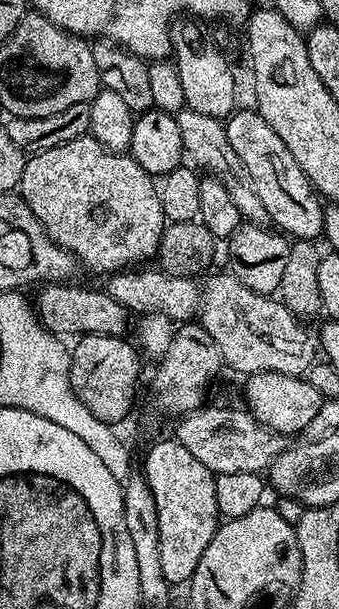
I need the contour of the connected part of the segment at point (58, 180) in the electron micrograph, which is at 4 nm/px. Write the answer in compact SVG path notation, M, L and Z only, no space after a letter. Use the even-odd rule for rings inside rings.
M87 133L82 138L67 140L67 144L59 144L59 148L47 148L47 152L28 155L19 197L25 201L27 208L31 208L49 239L72 254L84 269L86 266L97 274L108 276L148 263L145 261L156 255L167 225L157 187L154 175L148 174L132 156L109 150Z

